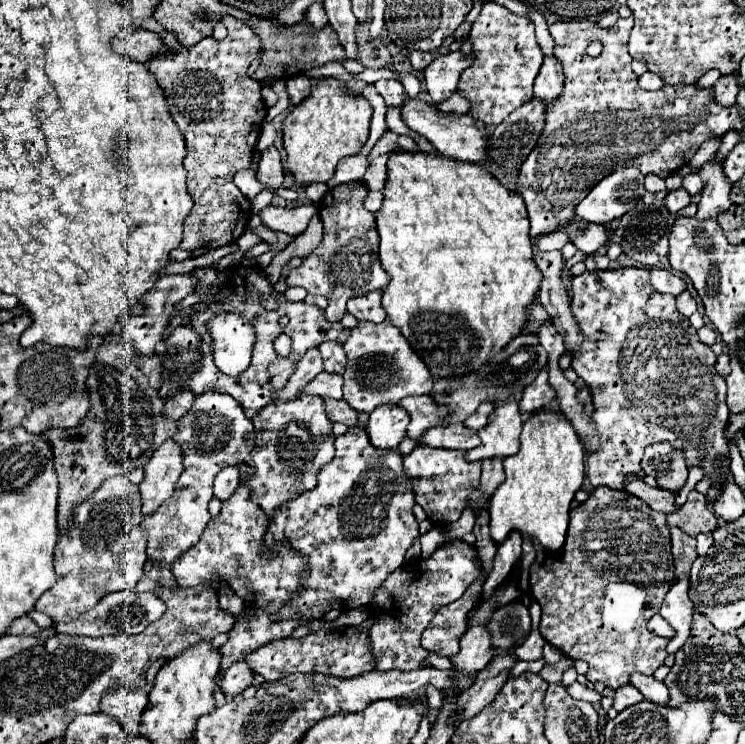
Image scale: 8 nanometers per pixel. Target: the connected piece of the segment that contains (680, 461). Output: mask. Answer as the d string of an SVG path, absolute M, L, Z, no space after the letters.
M668 442L650 444L640 462L646 476L654 476L660 488L678 492L685 485L688 467L682 451L672 448Z

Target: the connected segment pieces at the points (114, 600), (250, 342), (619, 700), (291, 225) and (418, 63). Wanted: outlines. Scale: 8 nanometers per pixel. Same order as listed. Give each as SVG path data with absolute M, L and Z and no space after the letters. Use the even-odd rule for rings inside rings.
M122 590L104 596L92 610L84 612L74 622L56 624L56 630L62 634L72 636L110 636L110 634L140 634L150 622L158 620L166 610L166 604L154 592L136 592L136 590Z
M220 314L208 322L214 338L214 362L224 374L240 374L250 364L254 346L254 328L238 314ZM216 346L228 346L228 356L216 356Z
M628 684L628 686L622 686L622 688L616 690L616 694L614 694L614 708L618 712L622 712L626 706L634 706L634 704L638 704L642 700L644 700L644 696L632 684Z
M266 206L260 212L256 212L262 220L264 226L272 228L272 230L280 230L286 232L290 236L298 236L300 232L306 230L310 218L316 214L316 206L298 206L298 208L282 208L282 206Z
M412 50L412 52L408 54L408 58L410 58L414 70L422 70L422 68L426 68L426 64L430 64L430 60L434 60L434 54L430 54L430 52L420 52L420 50Z

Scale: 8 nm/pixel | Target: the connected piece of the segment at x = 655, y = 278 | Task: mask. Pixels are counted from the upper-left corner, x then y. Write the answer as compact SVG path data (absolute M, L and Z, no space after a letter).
M650 270L650 284L656 292L664 292L664 294L674 294L678 296L680 292L686 290L686 282L682 276L672 274L668 270Z

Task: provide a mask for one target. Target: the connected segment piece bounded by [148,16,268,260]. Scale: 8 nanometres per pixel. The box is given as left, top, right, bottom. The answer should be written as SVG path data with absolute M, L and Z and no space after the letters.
M222 16L228 36L216 40L214 36L202 38L194 46L178 44L176 50L162 50L148 60L148 70L166 90L172 104L172 118L186 138L188 156L184 168L188 172L188 190L194 198L194 208L184 220L184 240L172 252L174 260L186 260L206 254L212 248L232 244L246 230L250 218L250 200L232 182L232 174L248 168L262 122L266 118L266 104L262 100L262 84L248 76L248 66L260 50L260 38L238 18Z

